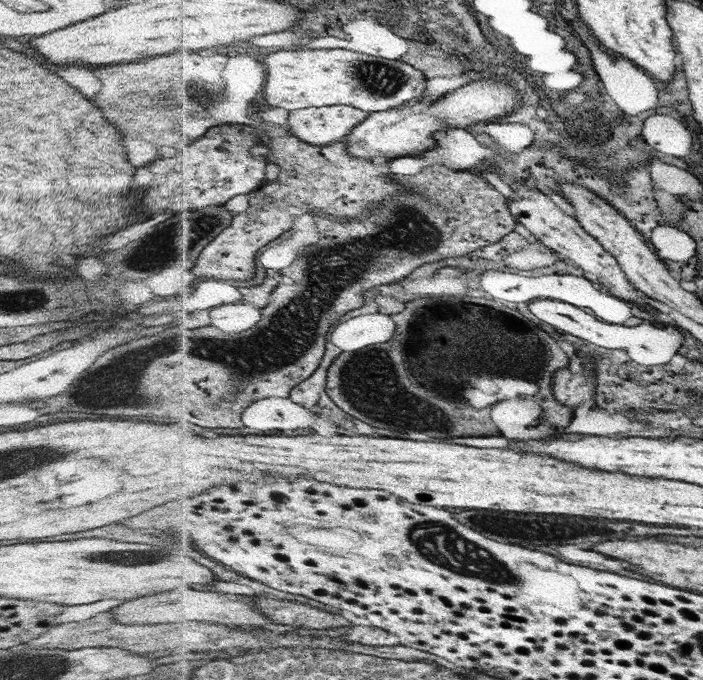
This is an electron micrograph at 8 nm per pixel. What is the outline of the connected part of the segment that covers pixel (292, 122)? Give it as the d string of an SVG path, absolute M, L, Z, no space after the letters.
M348 105L312 107L290 112L288 128L298 138L326 146L348 140L348 136L371 113Z

